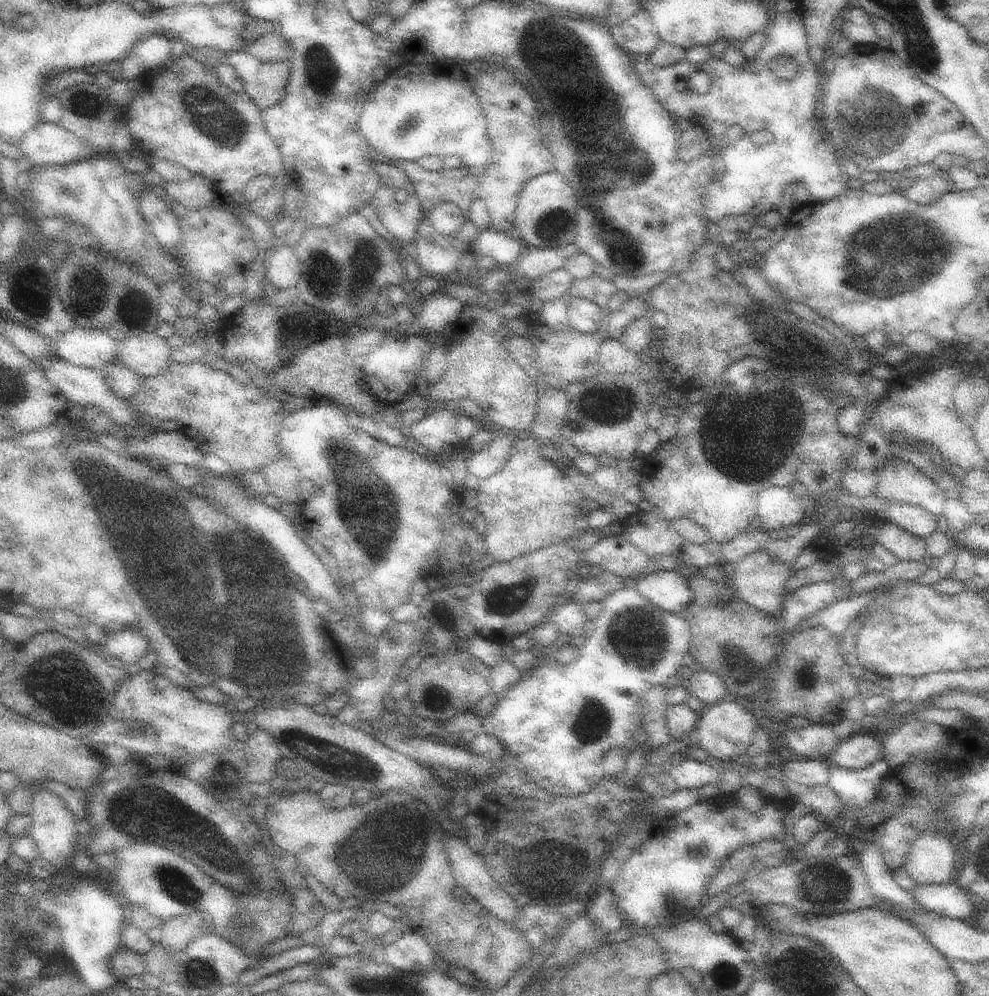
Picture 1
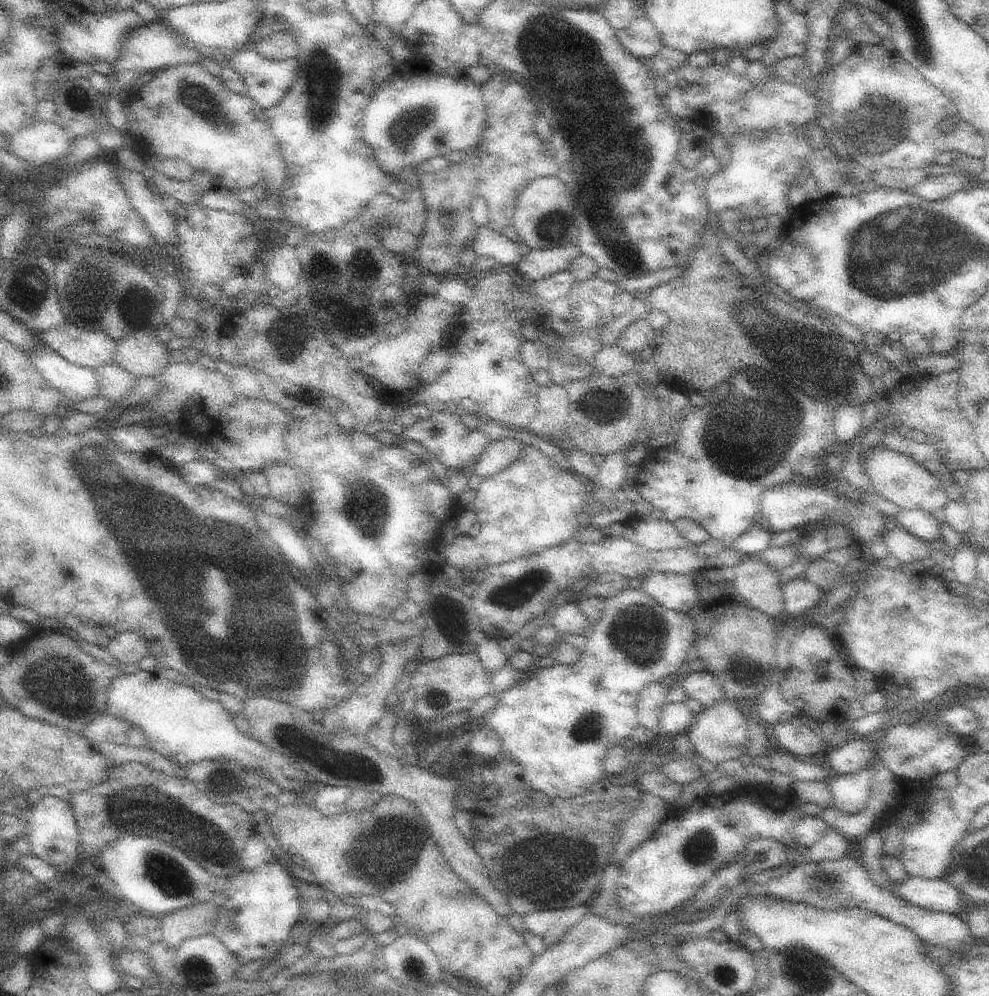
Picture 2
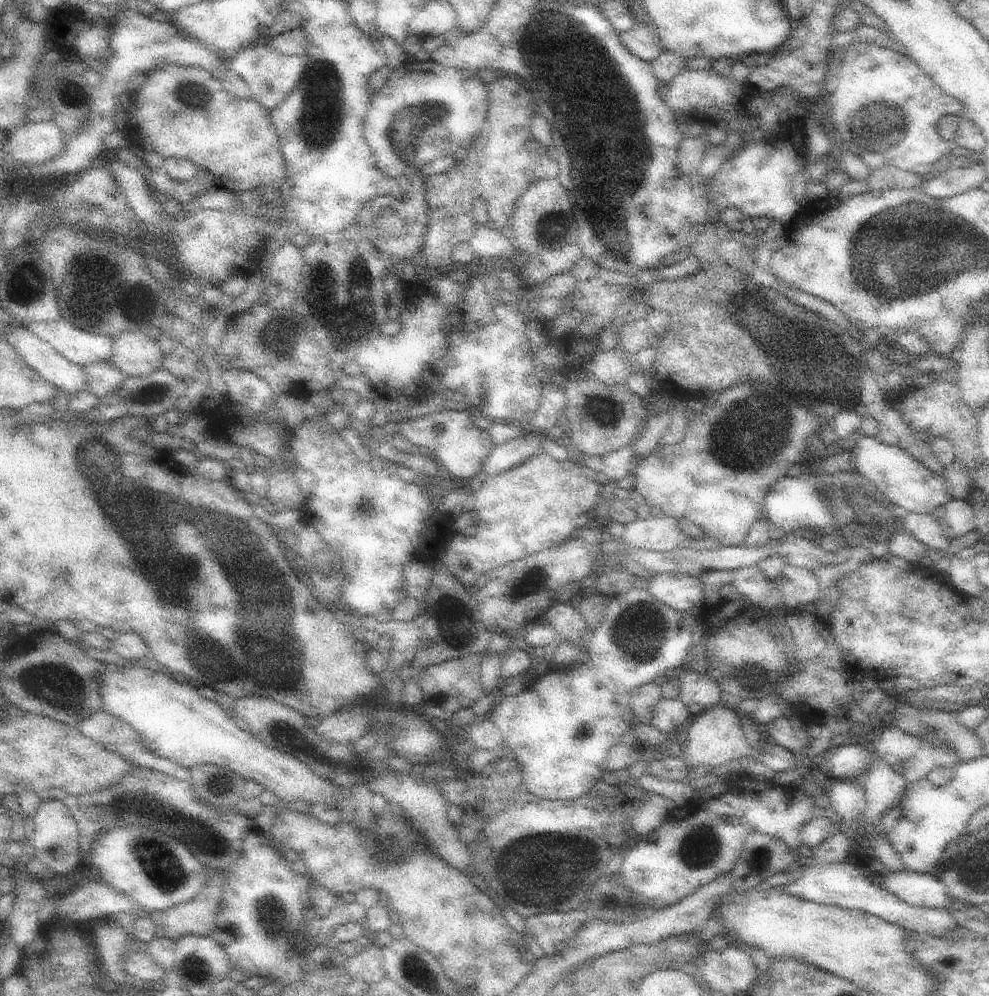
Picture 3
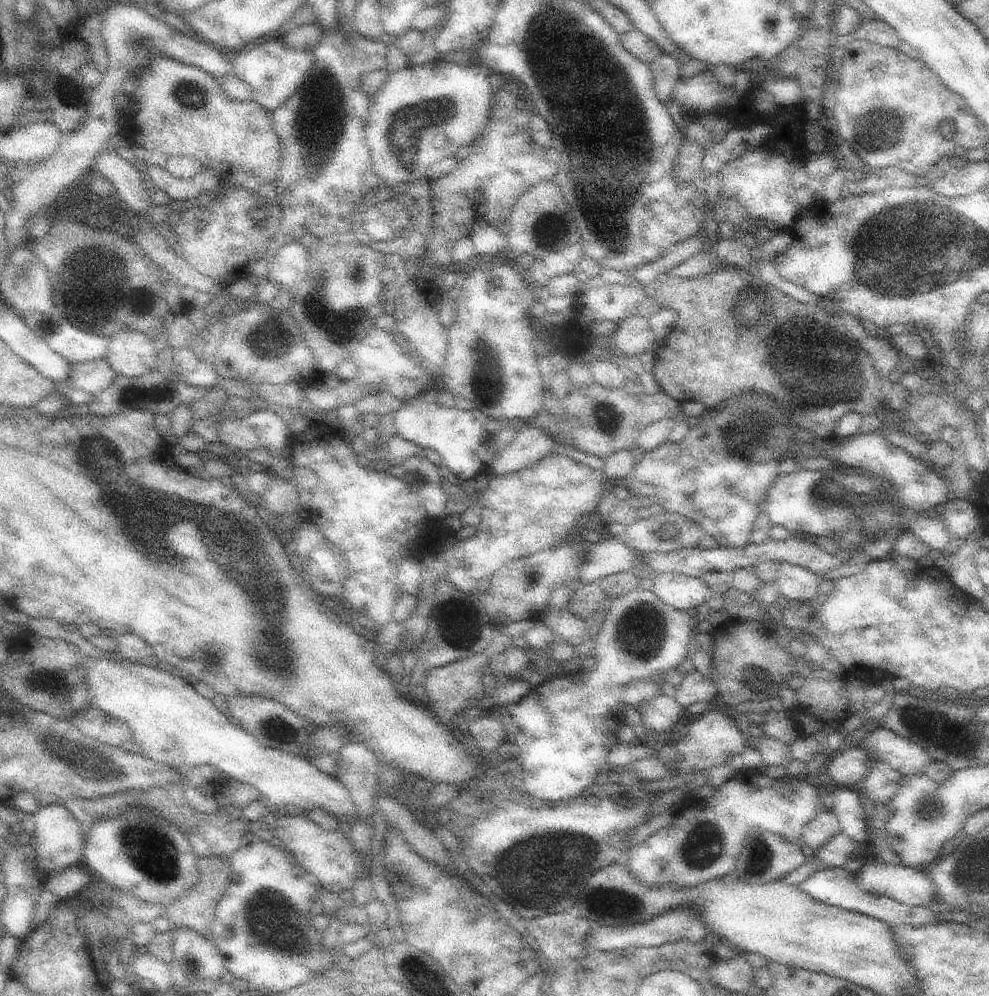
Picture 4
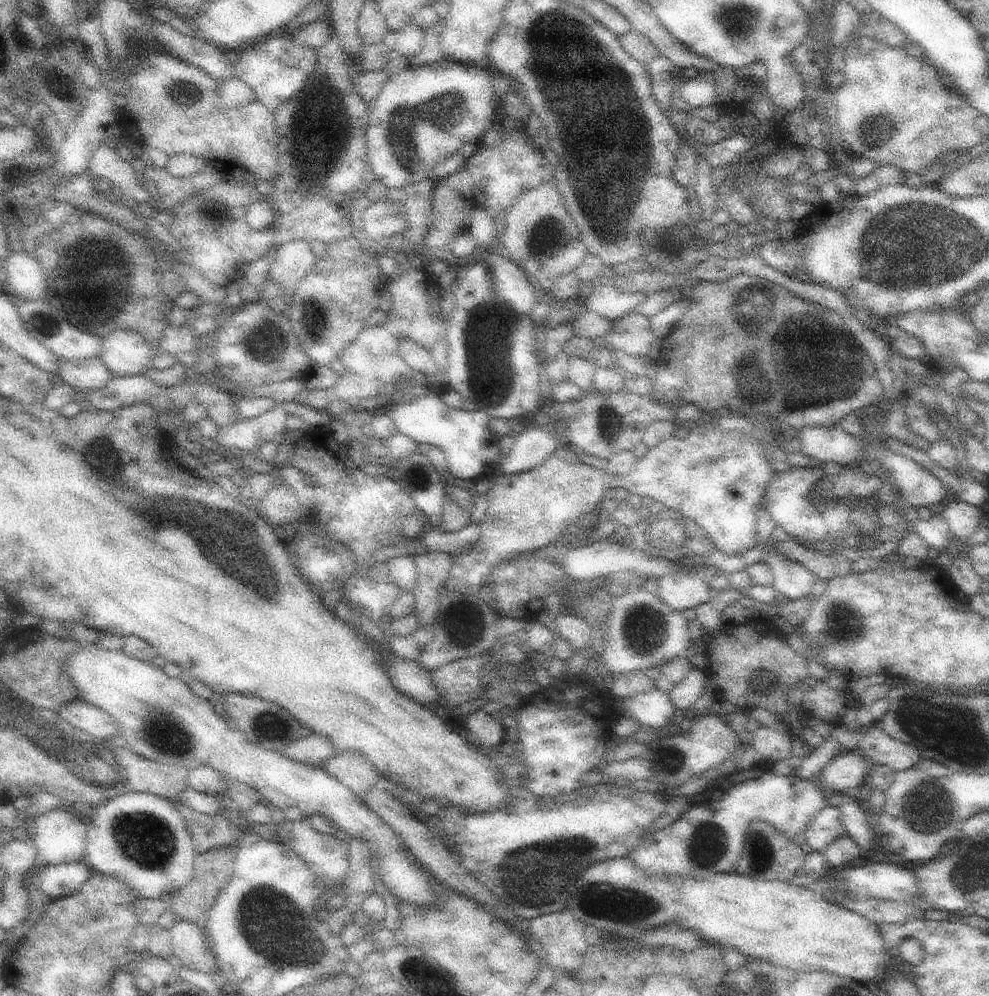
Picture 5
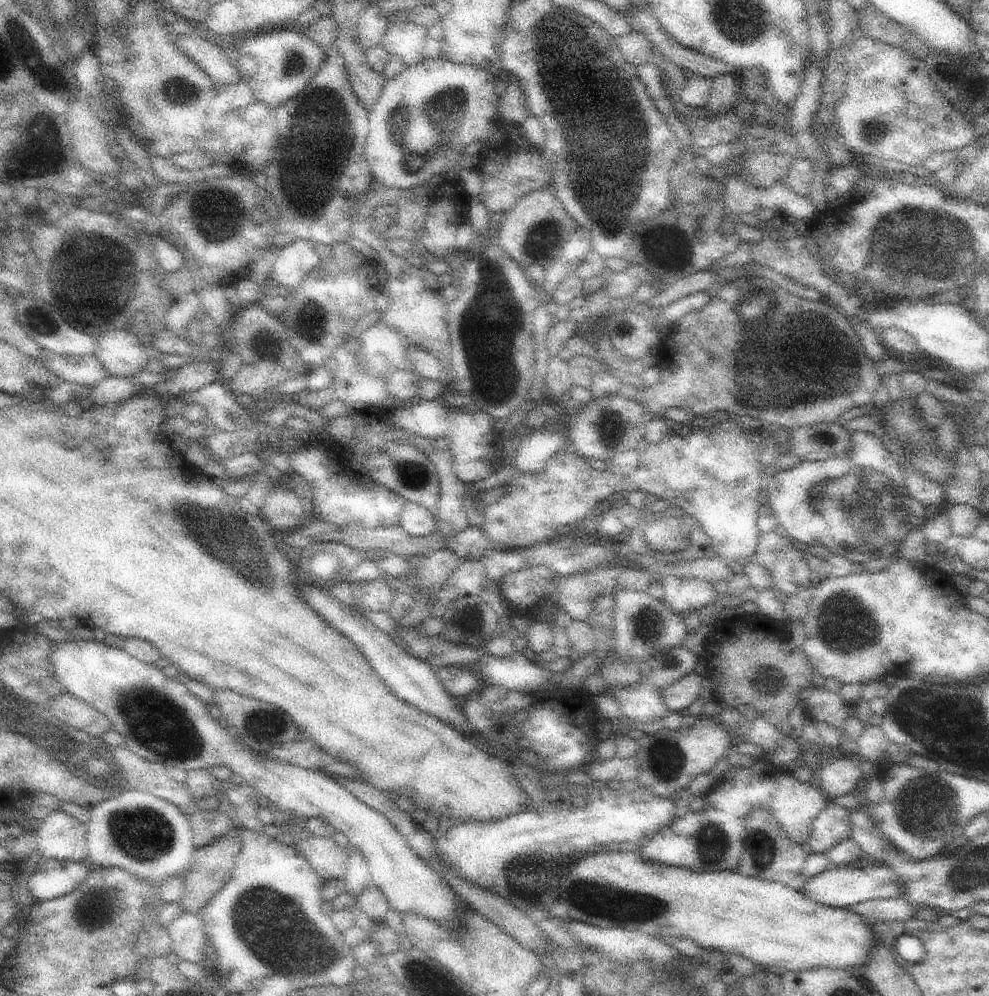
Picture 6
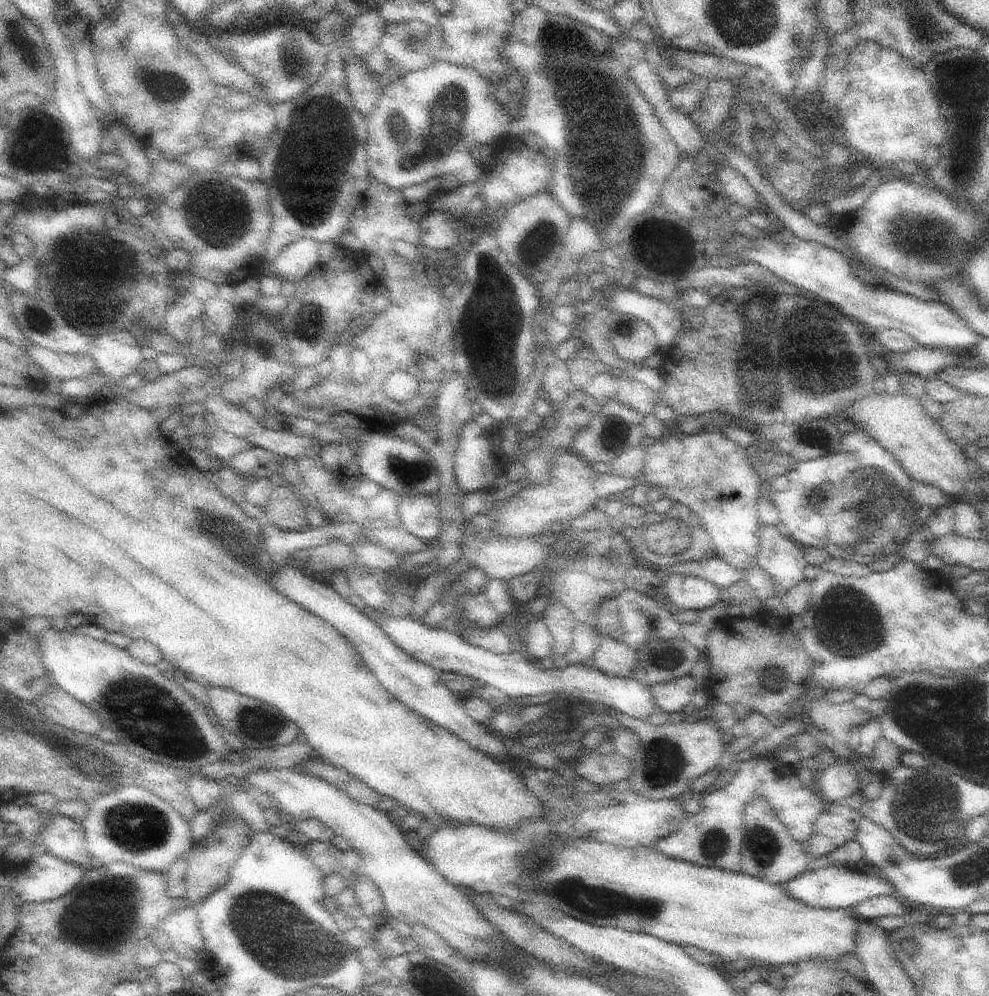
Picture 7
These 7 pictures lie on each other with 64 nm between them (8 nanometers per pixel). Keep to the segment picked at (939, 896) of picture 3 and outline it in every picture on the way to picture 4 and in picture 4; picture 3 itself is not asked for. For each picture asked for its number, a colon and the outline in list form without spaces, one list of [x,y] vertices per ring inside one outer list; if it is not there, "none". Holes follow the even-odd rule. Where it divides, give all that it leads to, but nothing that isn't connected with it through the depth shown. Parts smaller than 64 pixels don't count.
4: [[[867,862],[853,868],[855,880],[867,894],[887,896],[907,906],[927,906],[935,902],[935,888],[925,872],[909,866],[891,866],[887,862]]]

